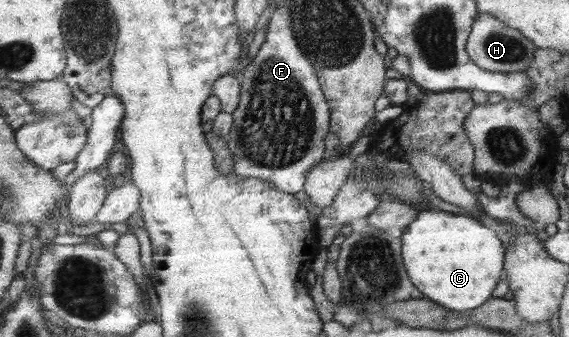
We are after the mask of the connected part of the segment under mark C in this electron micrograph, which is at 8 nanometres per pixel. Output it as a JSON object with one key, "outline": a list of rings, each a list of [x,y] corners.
{"outline":[[[442,210],[421,211],[415,216],[413,223],[405,229],[403,237],[403,265],[407,265],[407,273],[411,273],[411,281],[423,289],[423,295],[431,301],[439,301],[439,305],[451,311],[474,312],[499,283],[505,271],[505,249],[496,233],[481,225],[477,218],[452,214]]]}

